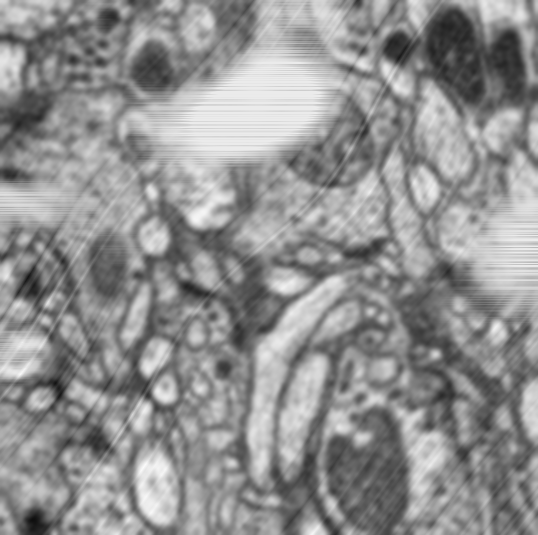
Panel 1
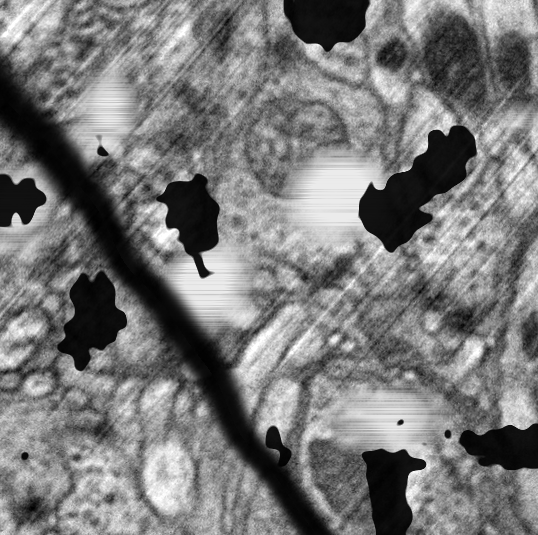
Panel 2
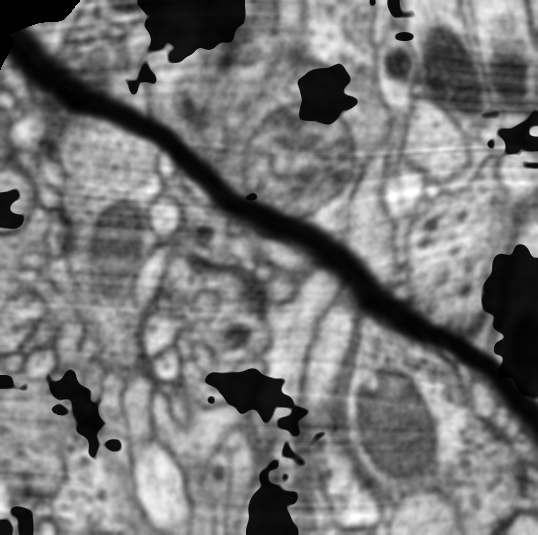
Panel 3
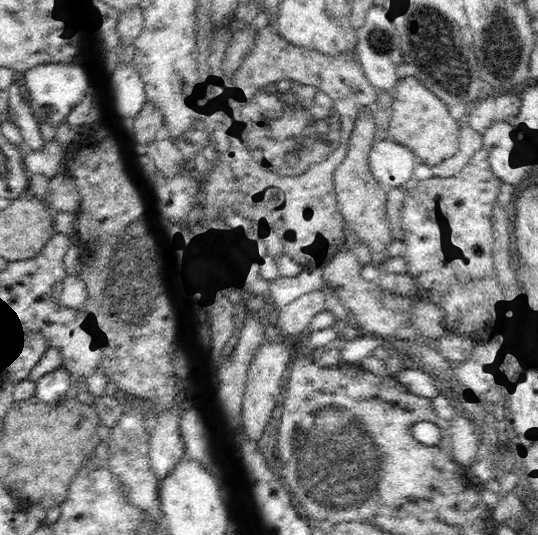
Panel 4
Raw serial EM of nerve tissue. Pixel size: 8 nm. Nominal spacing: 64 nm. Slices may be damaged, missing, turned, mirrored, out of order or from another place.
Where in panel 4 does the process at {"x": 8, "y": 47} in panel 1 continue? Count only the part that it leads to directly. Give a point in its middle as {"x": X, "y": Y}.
{"x": 56, "y": 91}

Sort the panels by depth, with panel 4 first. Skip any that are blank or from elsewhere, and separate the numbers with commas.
4, 3, 2, 1

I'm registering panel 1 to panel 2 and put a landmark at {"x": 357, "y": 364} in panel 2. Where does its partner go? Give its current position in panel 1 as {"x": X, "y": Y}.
{"x": 387, "y": 338}

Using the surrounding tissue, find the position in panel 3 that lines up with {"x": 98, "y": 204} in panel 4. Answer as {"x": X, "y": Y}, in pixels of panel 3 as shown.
{"x": 79, "y": 184}

